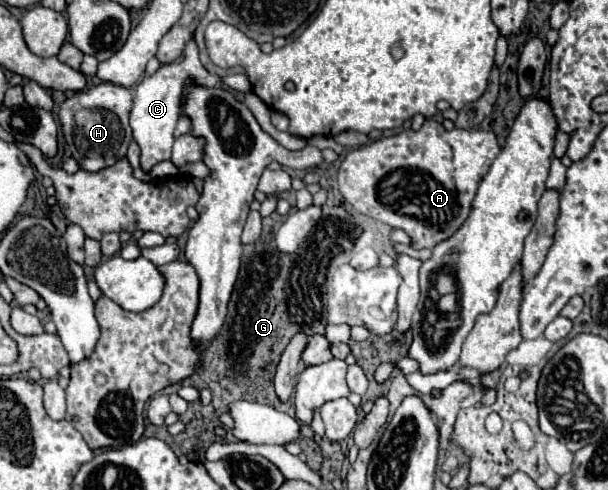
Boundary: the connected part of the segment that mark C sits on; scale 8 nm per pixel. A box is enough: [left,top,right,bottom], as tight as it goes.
[130,39,220,171]

